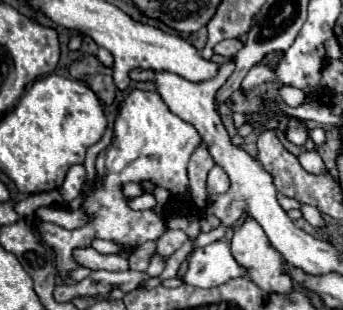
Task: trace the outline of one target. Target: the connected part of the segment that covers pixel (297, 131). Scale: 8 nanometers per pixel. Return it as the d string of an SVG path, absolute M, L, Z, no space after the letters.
M288 120L286 122L286 136L288 136L288 140L292 144L302 146L306 142L306 138L308 138L308 130L298 120Z

